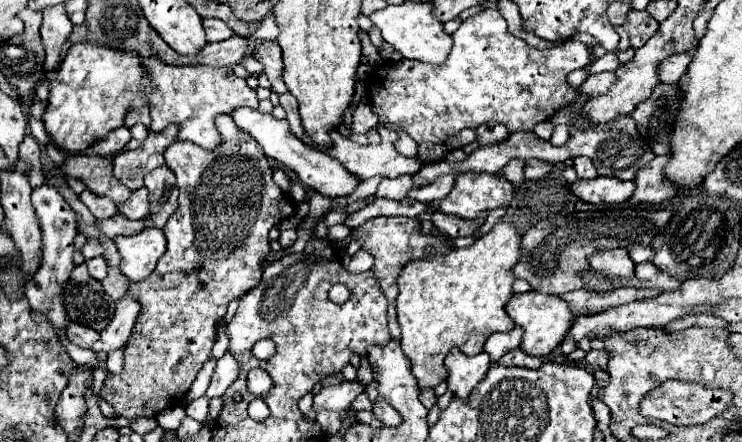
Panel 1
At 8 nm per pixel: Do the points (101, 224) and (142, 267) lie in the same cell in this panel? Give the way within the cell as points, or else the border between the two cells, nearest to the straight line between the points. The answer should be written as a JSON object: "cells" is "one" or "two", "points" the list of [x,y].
{"cells":"two","points":[[113,239],[118,235],[136,235],[136,233],[139,233],[140,231],[142,231],[142,229],[147,228]]}

